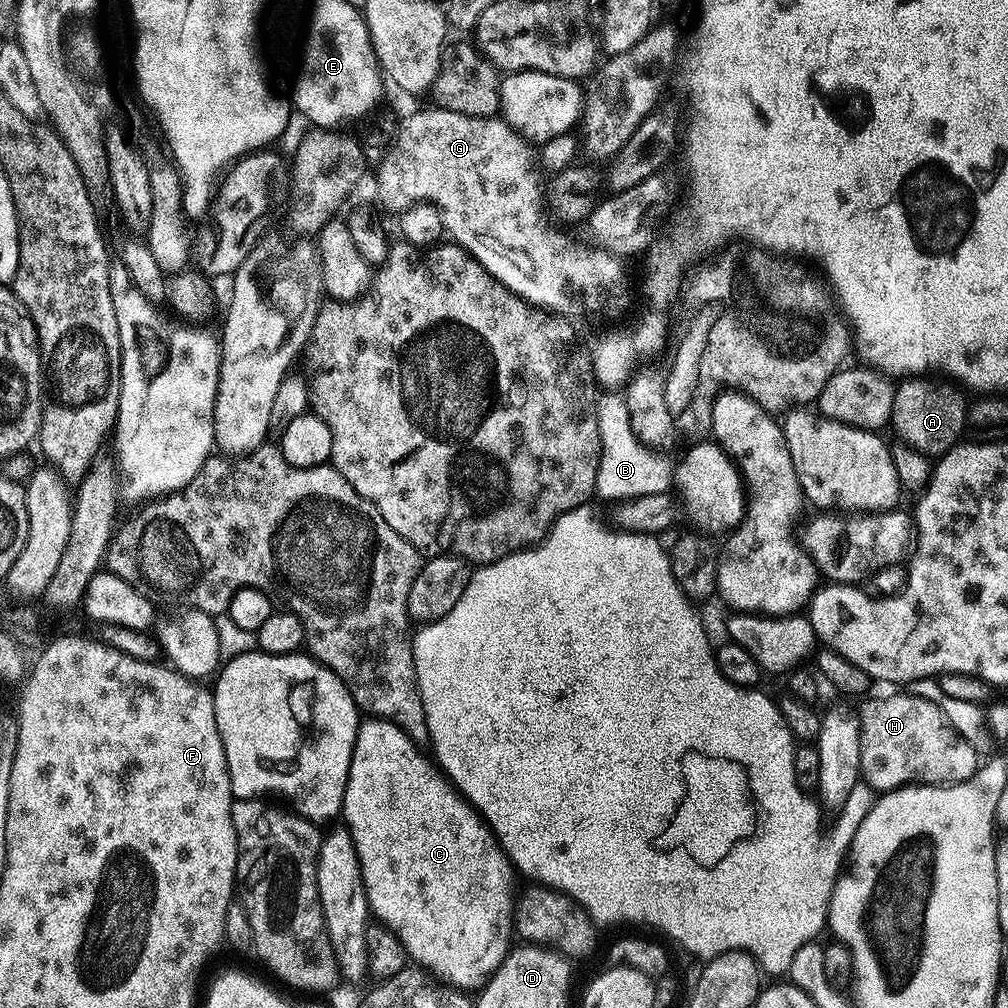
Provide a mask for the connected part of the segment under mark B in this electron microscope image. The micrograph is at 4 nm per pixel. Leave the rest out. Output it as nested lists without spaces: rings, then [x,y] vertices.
[[[604,391],[597,397],[599,440],[602,442],[596,493],[600,498],[623,502],[646,494],[667,492],[675,477],[673,461],[663,451],[640,441],[633,432],[625,395],[621,392]]]

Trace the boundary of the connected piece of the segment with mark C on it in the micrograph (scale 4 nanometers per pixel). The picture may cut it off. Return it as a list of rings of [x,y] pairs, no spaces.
[[[379,718],[365,719],[360,725],[354,742],[350,774],[346,782],[342,820],[345,820],[343,823],[351,834],[357,850],[362,882],[368,895],[368,907],[371,915],[375,919],[377,916],[380,919],[377,921],[383,927],[395,932],[396,937],[402,942],[404,951],[419,967],[431,972],[443,983],[451,984],[454,988],[476,990],[488,983],[489,978],[496,973],[498,966],[507,958],[510,951],[508,939],[513,939],[514,936],[514,891],[512,892],[514,872],[510,867],[508,857],[504,855],[495,836],[492,835],[492,829],[480,819],[480,813],[441,775],[437,765],[429,757],[428,761],[420,752],[423,751],[393,721]]]

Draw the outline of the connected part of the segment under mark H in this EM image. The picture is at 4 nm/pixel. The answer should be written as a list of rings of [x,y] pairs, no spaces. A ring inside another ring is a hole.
[[[909,694],[888,696],[885,700],[878,701],[873,708],[866,709],[860,716],[860,774],[863,781],[873,790],[879,789],[879,776],[881,776],[884,779],[880,784],[881,793],[918,784],[937,786],[963,784],[975,775],[978,767],[976,752],[972,748],[974,748],[973,741],[960,736],[945,720],[943,713],[921,697]]]

